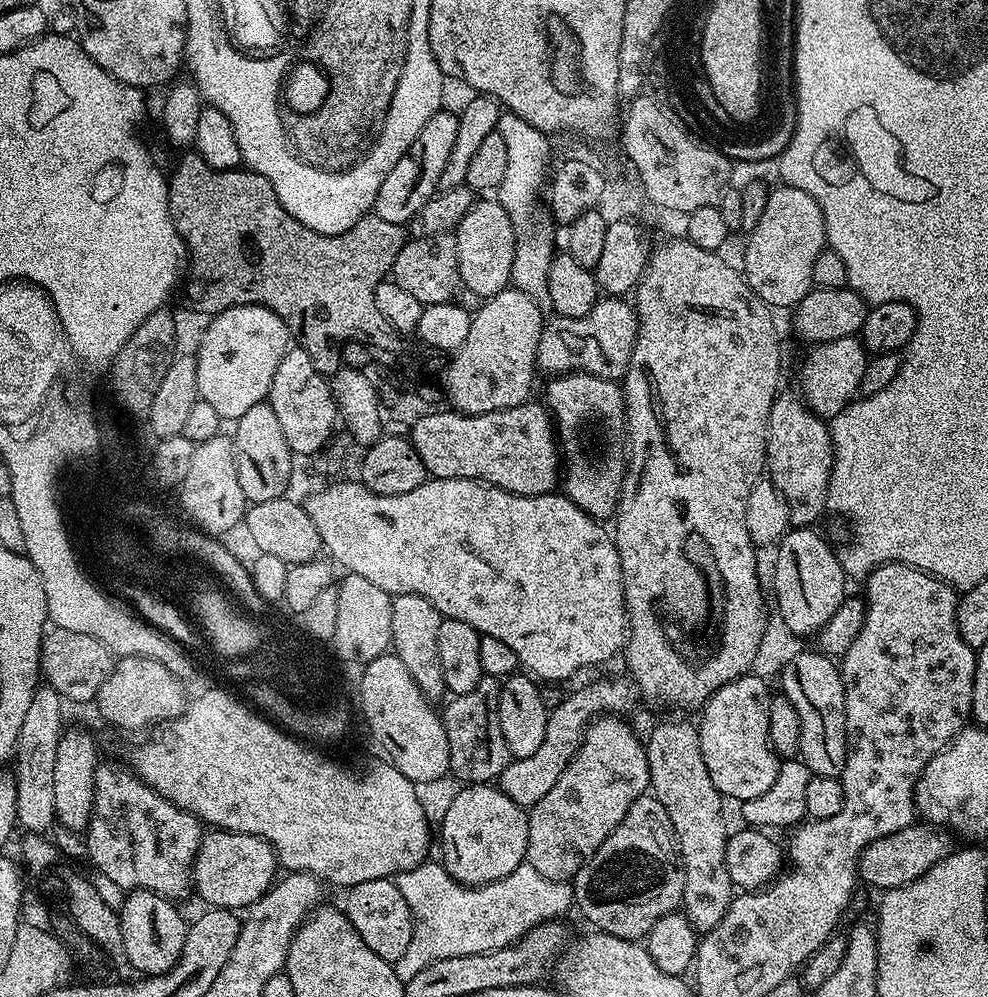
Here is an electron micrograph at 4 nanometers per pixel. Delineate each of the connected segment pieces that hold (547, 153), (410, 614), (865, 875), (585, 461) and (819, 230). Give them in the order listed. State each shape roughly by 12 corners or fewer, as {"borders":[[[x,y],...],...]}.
{"borders":[[[501,111],[510,161],[498,199],[514,225],[511,287],[550,305],[557,248],[542,203],[549,133]],[[418,594],[393,596],[391,651],[429,702],[446,696],[442,617]],[[913,822],[872,840],[859,879],[906,886],[954,851],[943,827]],[[556,374],[563,495],[601,522],[624,485],[623,387]],[[781,183],[747,233],[742,275],[773,310],[814,288],[818,202]]]}

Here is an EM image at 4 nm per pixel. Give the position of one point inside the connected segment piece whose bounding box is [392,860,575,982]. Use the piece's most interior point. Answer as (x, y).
(449, 919)

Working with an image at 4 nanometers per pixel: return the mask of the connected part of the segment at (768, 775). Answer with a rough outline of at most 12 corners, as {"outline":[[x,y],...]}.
{"outline":[[742,675],[704,701],[702,762],[720,795],[756,799],[781,765],[774,692]]}

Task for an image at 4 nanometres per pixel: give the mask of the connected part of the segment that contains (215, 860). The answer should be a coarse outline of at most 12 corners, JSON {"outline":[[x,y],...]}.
{"outline":[[212,830],[192,884],[213,909],[247,910],[278,876],[261,836]]}

